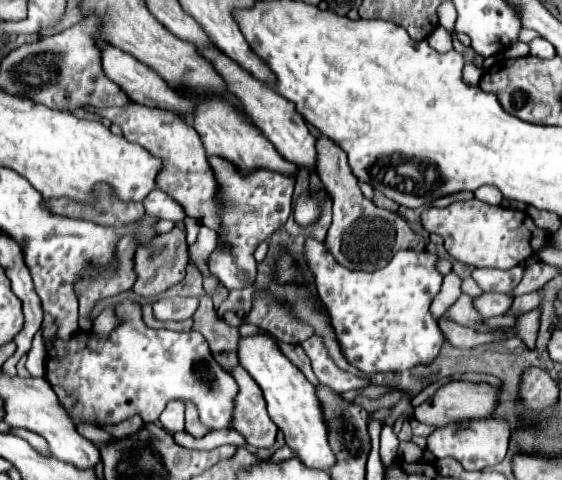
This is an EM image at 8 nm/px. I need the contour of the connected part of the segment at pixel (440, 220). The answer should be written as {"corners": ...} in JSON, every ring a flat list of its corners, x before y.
{"corners":[[480,200,454,202,446,208,426,208,422,212,422,228,426,232,436,232,444,238,446,252,474,268,500,268,510,270,524,262,540,248,544,248,544,230,534,226,534,220,520,210,498,208,484,204]]}

